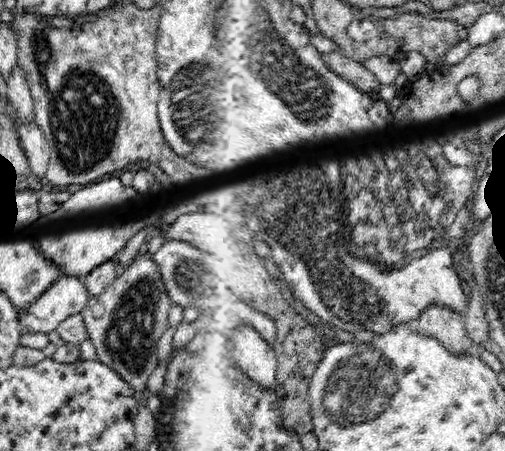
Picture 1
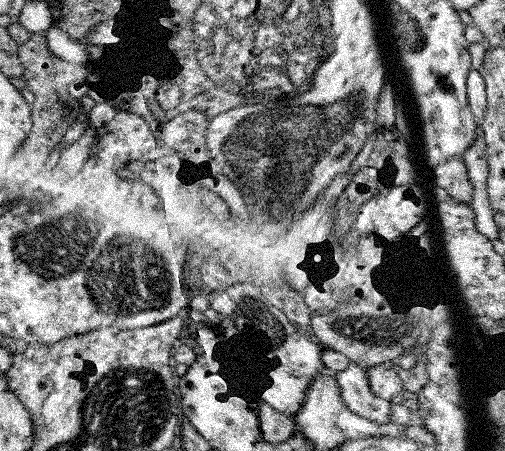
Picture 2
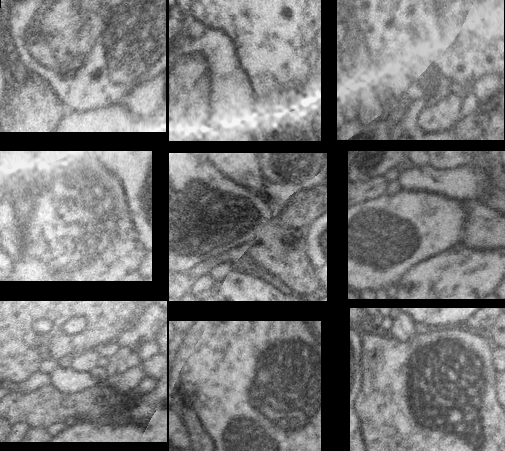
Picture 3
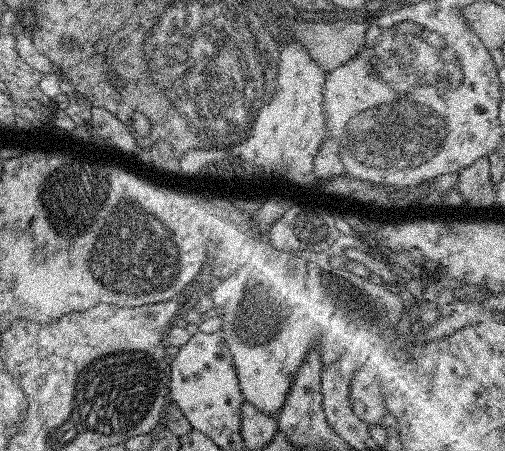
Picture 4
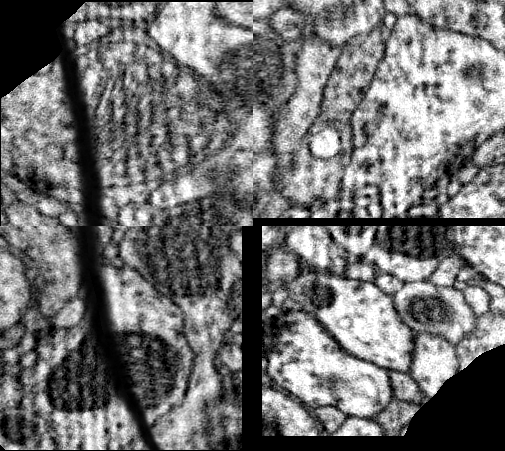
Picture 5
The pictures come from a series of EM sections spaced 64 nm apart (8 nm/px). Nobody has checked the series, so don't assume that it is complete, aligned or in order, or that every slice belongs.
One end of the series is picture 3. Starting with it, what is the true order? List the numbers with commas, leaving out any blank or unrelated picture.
3, 4, 2, 1, 5

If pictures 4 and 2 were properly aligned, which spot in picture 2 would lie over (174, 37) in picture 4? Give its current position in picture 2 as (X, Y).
(231, 19)

